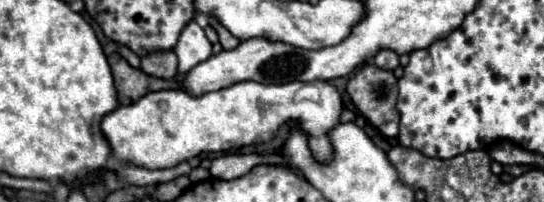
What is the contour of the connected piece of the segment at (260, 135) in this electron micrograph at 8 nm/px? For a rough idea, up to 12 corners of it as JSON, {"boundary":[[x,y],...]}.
{"boundary":[[239,82],[161,90],[101,122],[113,156],[171,168],[273,140],[295,122],[319,164],[339,90]]}

